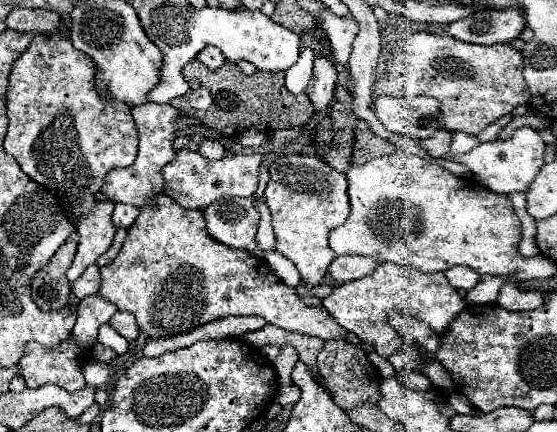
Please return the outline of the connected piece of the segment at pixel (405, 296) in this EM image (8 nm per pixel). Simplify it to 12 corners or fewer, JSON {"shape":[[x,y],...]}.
{"shape":[[382,263],[322,299],[362,349],[404,349],[408,311],[444,335],[466,301],[444,273]]}

